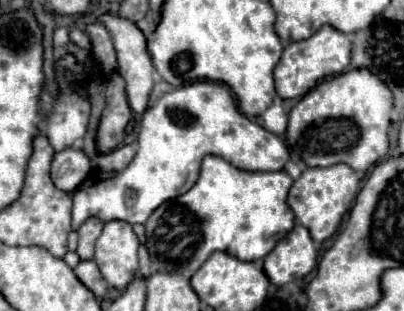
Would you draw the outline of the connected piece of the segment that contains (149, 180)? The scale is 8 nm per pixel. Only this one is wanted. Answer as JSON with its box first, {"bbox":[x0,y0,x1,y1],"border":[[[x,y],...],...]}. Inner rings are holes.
{"bbox":[72,80,289,230],"border":[[[207,80],[193,82],[163,94],[147,108],[137,138],[137,154],[125,170],[115,172],[111,178],[101,178],[101,170],[93,170],[75,190],[72,229],[79,230],[91,216],[101,222],[125,220],[129,224],[143,224],[165,200],[185,194],[197,182],[201,160],[207,154],[221,156],[239,170],[249,172],[283,170],[289,160],[285,142],[245,118],[223,84]]]}

